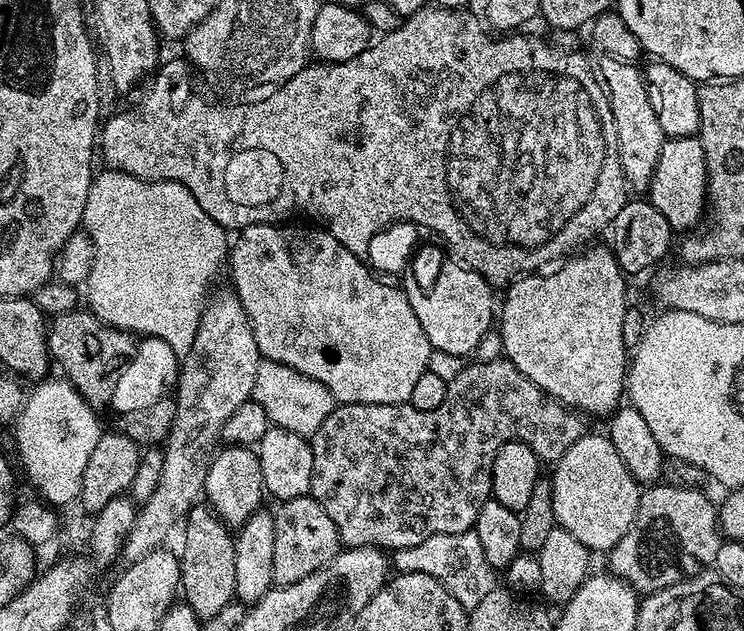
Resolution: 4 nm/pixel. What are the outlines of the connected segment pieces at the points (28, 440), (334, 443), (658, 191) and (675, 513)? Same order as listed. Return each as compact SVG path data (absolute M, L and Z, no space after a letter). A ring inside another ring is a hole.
M48 378L37 383L33 387L36 389L27 393L24 407L20 409L20 415L14 421L14 435L19 462L24 463L33 486L45 496L43 499L49 505L55 506L54 504L68 504L79 497L86 462L89 461L90 454L98 443L102 427L100 427L101 417L80 397L76 387L67 378L52 379Z
M506 358L479 361L474 364L468 362L463 365L457 377L448 382L446 398L442 402L442 406L438 406L438 410L420 412L413 404L409 403L340 404L333 408L332 413L326 418L326 422L322 422L322 426L318 426L318 430L310 438L312 457L314 458L310 495L322 506L322 510L326 510L326 514L330 514L330 522L334 522L334 526L338 530L341 545L349 548L397 550L418 546L420 542L432 535L462 534L463 531L475 529L478 510L482 510L482 506L490 499L490 481L494 458L503 444L517 440L528 444L530 450L534 450L534 454L541 462L548 462L548 460L555 462L562 458L562 454L566 454L566 450L570 450L570 446L574 446L574 442L578 442L578 438L585 436L584 420L585 417L581 413L569 408L567 404L561 404L556 397L548 395L547 392L543 392L529 376L522 374L522 370L518 370Z
M696 136L665 139L662 154L658 154L658 166L654 170L654 178L646 196L652 201L658 214L662 214L662 218L666 218L666 222L670 222L670 226L677 233L687 233L697 227L695 224L703 216L705 219L708 202L708 171L704 147Z
M657 482L651 486L645 487L640 494L640 505L638 506L638 514L634 518L634 522L630 526L630 530L626 530L626 534L622 534L622 538L612 548L612 551L607 553L606 560L610 567L611 575L617 576L619 580L625 580L628 585L632 587L638 594L651 594L662 590L663 588L669 588L672 584L678 584L681 580L695 576L701 570L708 570L715 565L718 558L718 550L722 543L722 533L720 530L720 521L718 519L718 508L714 503L711 504L708 501L708 496L704 493L704 490L700 488L679 488L678 486L670 486L663 482Z

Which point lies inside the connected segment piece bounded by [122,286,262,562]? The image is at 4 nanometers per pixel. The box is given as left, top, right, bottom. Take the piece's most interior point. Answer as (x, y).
(217, 375)

